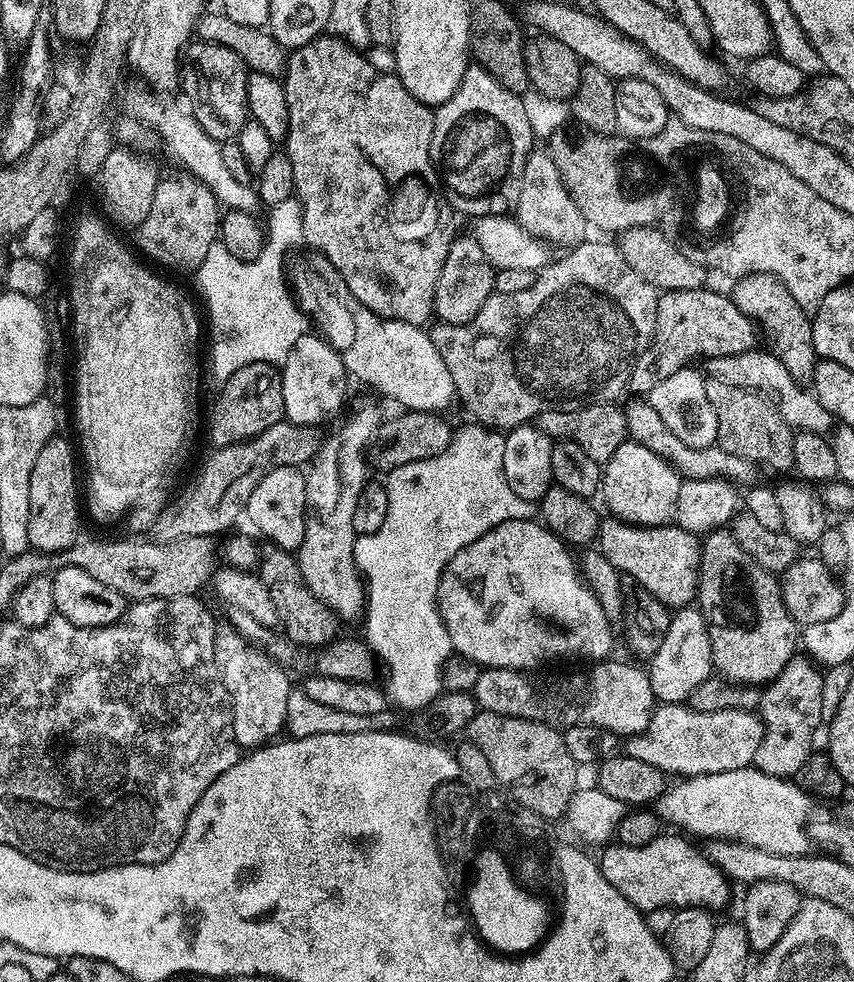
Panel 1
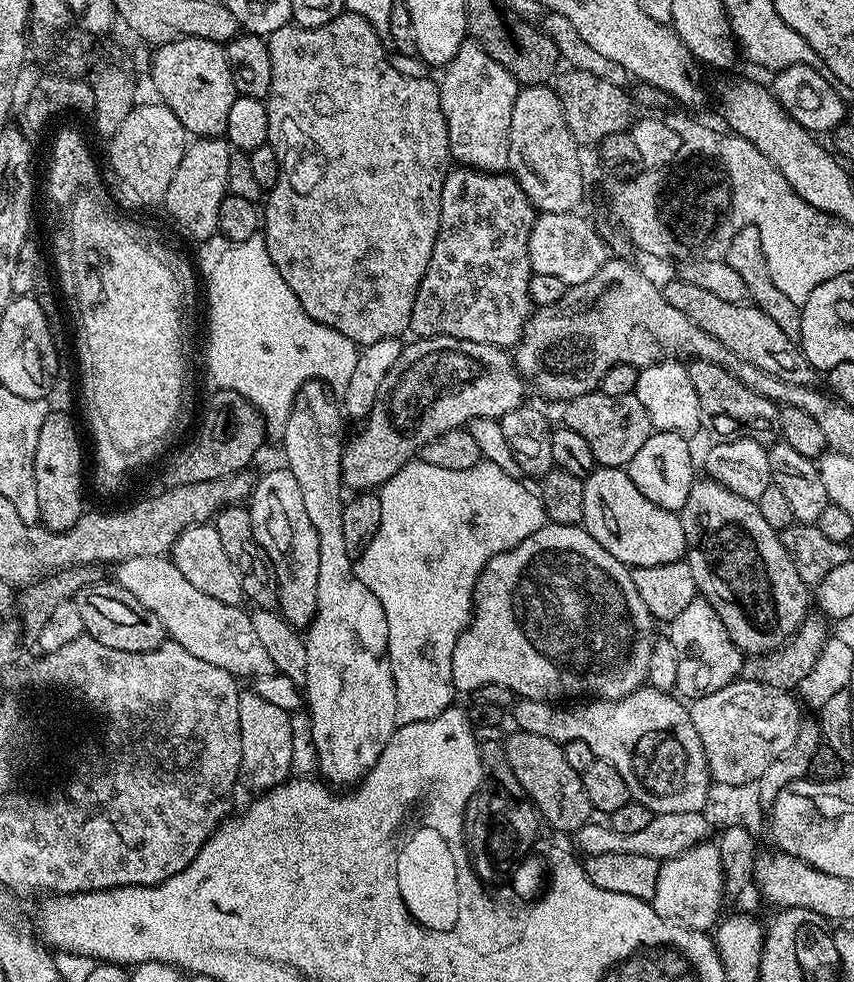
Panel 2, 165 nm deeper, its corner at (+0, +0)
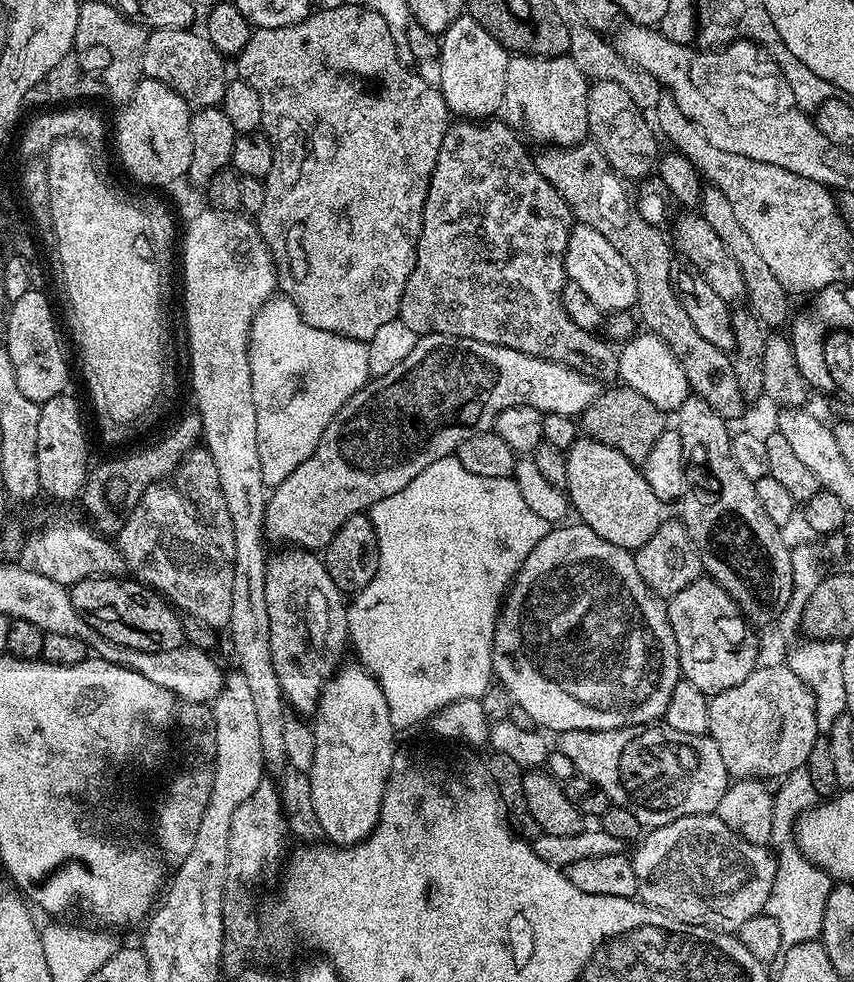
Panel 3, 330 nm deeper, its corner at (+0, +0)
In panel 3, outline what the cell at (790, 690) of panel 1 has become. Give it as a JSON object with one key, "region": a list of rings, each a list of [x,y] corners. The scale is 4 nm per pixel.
{"region":[[[807,767],[794,770],[777,784],[780,785],[775,785],[772,794],[773,822],[770,826],[772,835],[770,848],[776,858],[776,877],[763,915],[774,918],[774,922],[778,922],[784,948],[790,949],[799,944],[811,944],[819,937],[826,898],[834,886],[834,881],[829,873],[823,872],[818,865],[810,863],[804,857],[794,839],[796,821],[802,813],[815,808],[818,803]]]}

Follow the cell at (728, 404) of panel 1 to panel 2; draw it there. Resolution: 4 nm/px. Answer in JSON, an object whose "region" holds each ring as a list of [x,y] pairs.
{"region":[[[695,359],[687,365],[687,369],[690,382],[698,394],[700,422],[705,429],[709,428],[716,438],[753,440],[765,446],[777,443],[780,434],[780,408],[773,400],[762,398],[762,394],[738,382],[732,372],[717,364]]]}

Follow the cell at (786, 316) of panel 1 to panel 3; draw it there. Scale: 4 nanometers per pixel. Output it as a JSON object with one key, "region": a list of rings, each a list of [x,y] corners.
{"region":[[[711,186],[705,187],[700,197],[699,211],[706,218],[706,222],[710,222],[710,226],[714,226],[714,234],[718,234],[718,238],[722,238],[722,243],[726,246],[726,250],[730,250],[734,262],[738,262],[744,279],[747,307],[751,308],[758,319],[769,329],[783,329],[780,327],[784,323],[785,327],[790,320],[790,315],[788,316],[790,293],[782,286],[782,282],[778,282],[778,278],[774,278],[770,265],[762,259],[762,254],[758,254],[758,246],[754,246],[750,234],[746,234],[746,230],[742,230],[742,222],[738,222],[738,217],[734,214],[734,206],[730,206],[726,194],[722,194],[722,190]]]}

